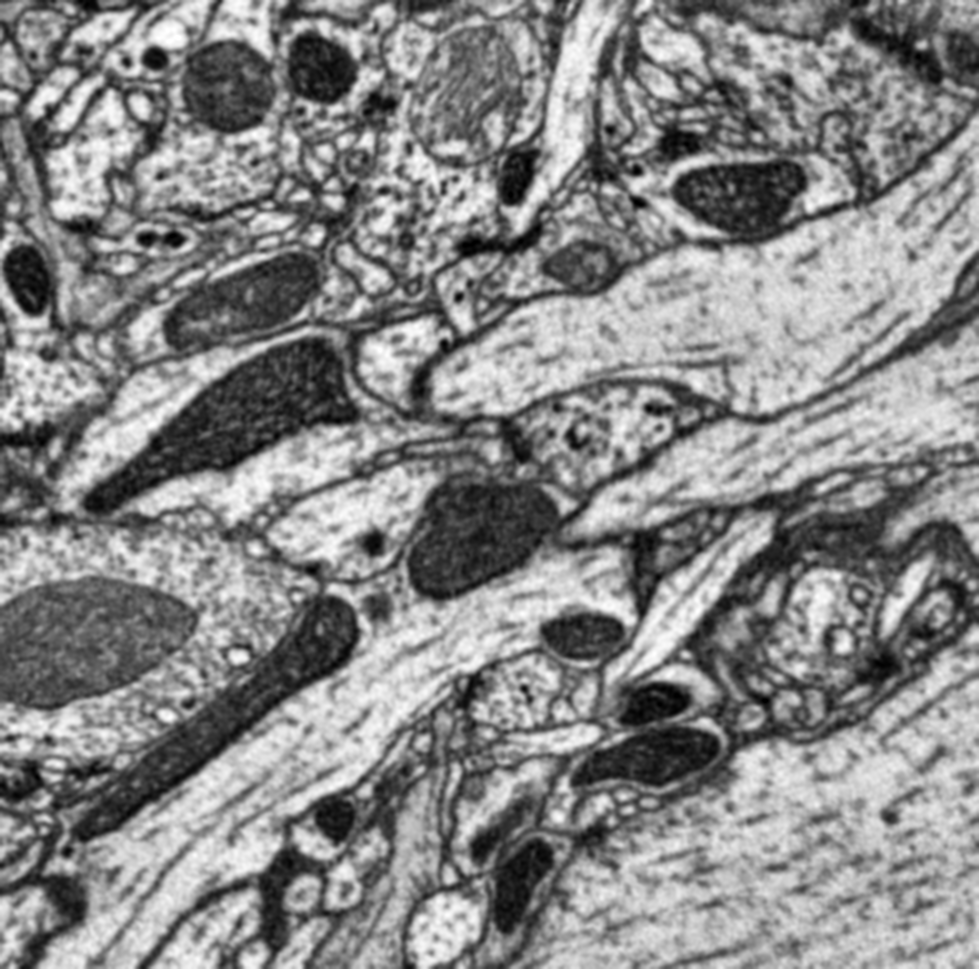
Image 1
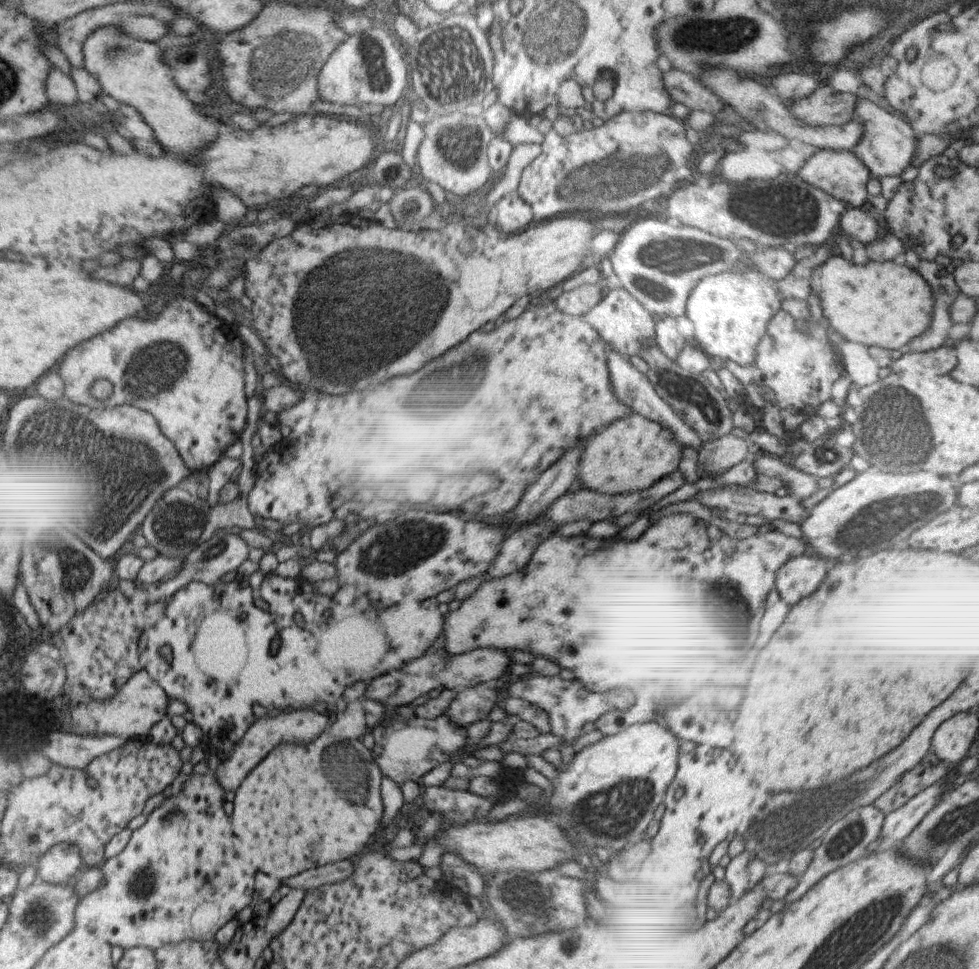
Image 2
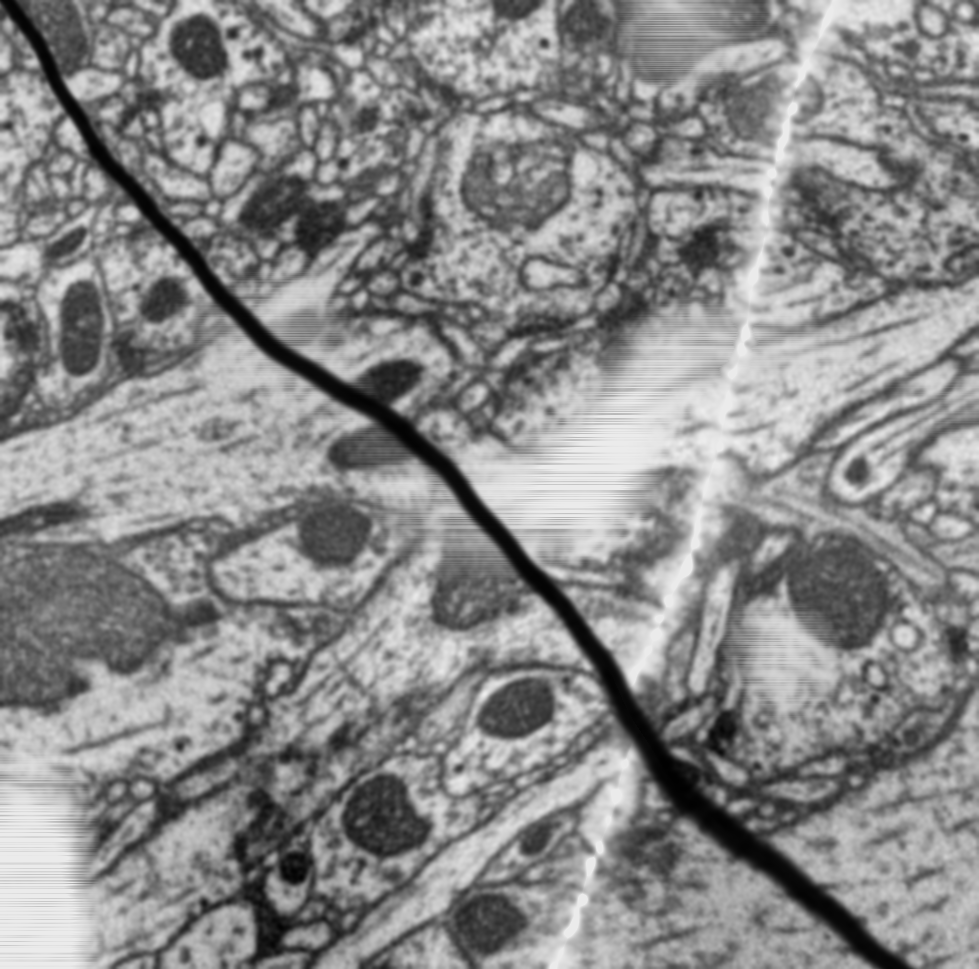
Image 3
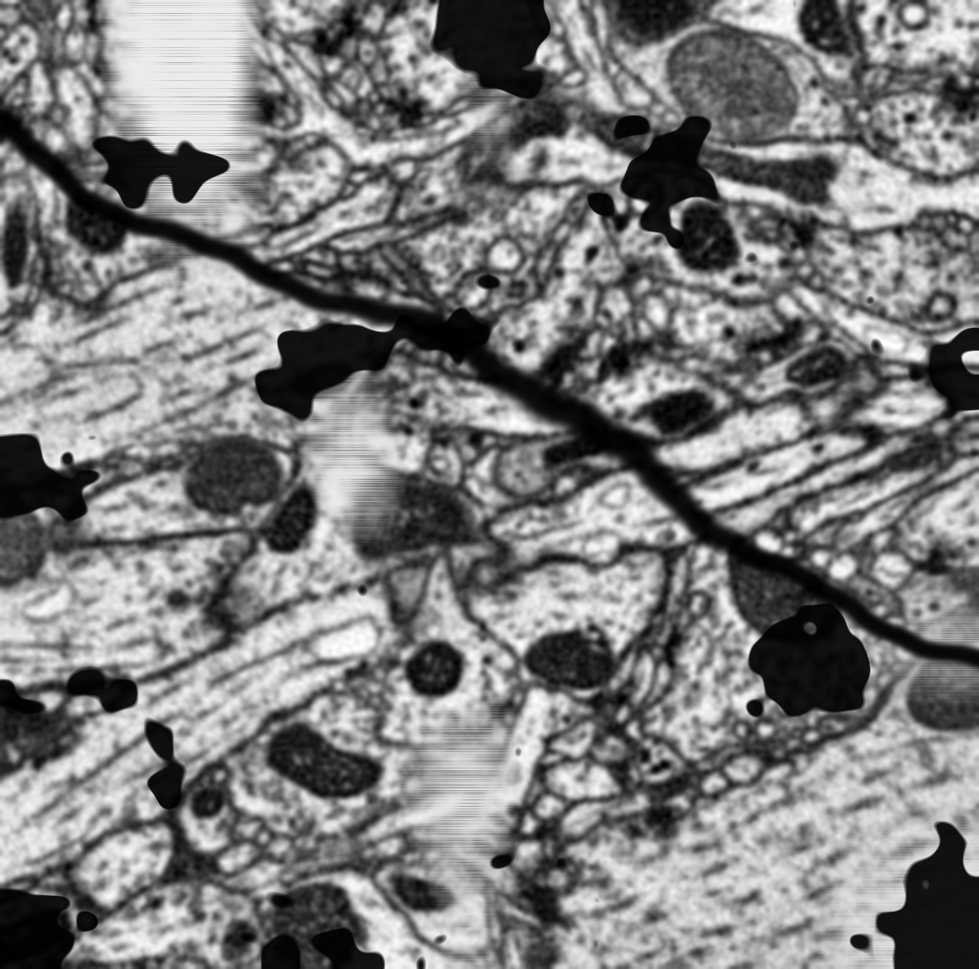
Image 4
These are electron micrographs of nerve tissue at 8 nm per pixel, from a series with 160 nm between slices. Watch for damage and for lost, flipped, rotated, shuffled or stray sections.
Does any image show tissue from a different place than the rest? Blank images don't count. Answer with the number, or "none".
2

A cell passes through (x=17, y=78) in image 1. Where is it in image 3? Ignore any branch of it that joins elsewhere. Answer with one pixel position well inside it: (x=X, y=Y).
(x=44, y=20)

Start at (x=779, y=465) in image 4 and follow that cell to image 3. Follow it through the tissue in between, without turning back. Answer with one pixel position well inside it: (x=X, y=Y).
(x=925, y=388)

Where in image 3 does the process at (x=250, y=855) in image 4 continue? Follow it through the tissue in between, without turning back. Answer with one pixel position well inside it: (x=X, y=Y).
(x=318, y=935)

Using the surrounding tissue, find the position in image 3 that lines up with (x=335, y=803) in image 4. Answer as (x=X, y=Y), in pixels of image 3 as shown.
(x=409, y=862)

